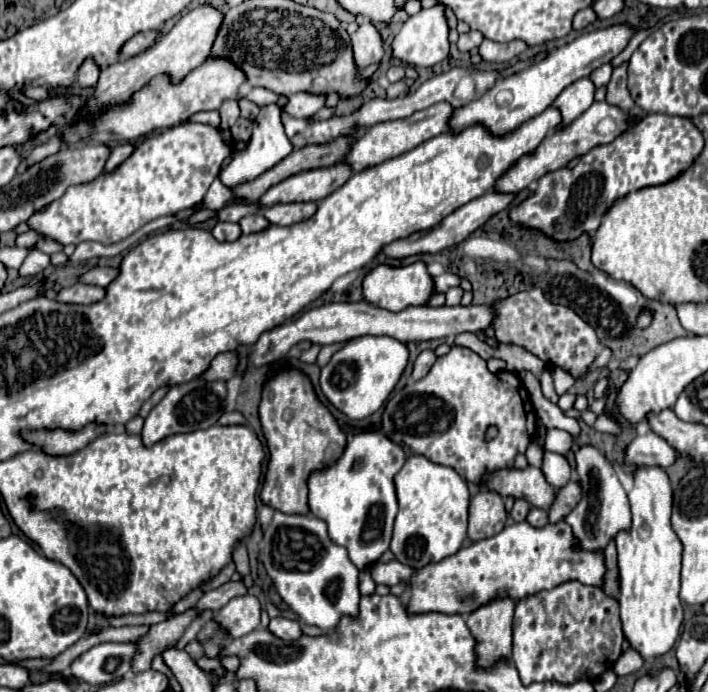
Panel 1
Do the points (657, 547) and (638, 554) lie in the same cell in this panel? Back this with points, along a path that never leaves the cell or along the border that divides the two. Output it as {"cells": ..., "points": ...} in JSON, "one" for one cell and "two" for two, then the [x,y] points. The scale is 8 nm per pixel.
{"cells":"one","points":[[652,539]]}

